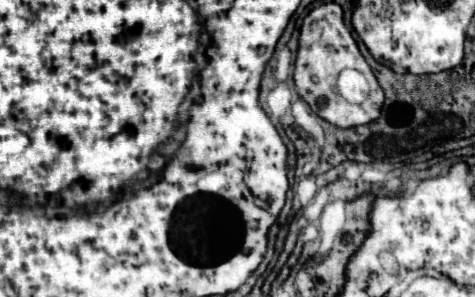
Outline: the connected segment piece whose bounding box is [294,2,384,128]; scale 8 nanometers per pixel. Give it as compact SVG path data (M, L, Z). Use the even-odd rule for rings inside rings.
M334 2L314 8L304 18L304 24L300 30L300 46L298 46L298 56L296 56L294 82L296 82L298 94L308 102L312 112L316 112L320 118L328 120L330 124L334 124L338 128L354 128L354 126L368 124L368 122L374 122L380 118L380 108L384 104L384 90L376 82L376 76L372 74L368 62L360 54L356 40L352 38L350 30L346 28L340 6ZM342 68L356 68L358 72L362 72L368 78L370 96L366 102L350 104L338 94L334 78L338 78L338 70L342 70Z

